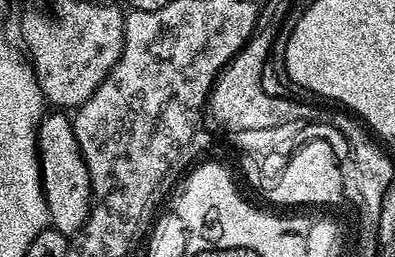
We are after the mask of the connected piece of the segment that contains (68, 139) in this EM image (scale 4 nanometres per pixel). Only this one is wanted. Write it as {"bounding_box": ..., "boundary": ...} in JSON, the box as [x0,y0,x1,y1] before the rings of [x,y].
{"bounding_box":[36,110,92,236],"boundary":[[[54,110],[40,119],[36,130],[36,147],[40,156],[40,168],[44,184],[44,199],[48,205],[48,220],[51,229],[75,236],[84,229],[92,207],[90,172],[82,156],[81,145],[74,134],[71,117]]]}

